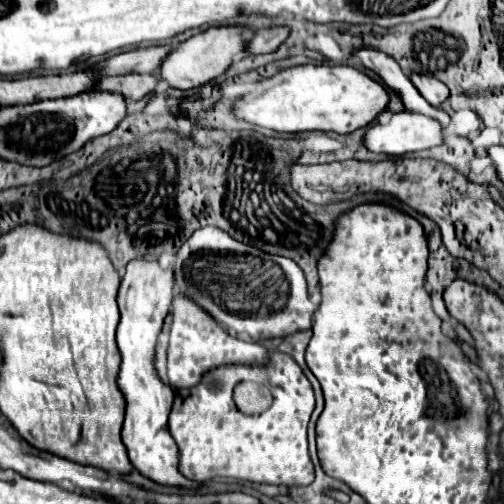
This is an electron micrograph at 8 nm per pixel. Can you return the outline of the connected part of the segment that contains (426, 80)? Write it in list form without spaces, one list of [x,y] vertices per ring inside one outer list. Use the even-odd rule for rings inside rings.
[[[414,73],[410,79],[412,79],[414,87],[420,91],[420,95],[424,95],[426,101],[428,101],[430,105],[434,105],[434,107],[440,107],[440,105],[448,99],[448,95],[450,95],[448,87],[446,87],[444,83],[440,83],[438,79],[434,79],[434,77],[416,75],[416,73]]]

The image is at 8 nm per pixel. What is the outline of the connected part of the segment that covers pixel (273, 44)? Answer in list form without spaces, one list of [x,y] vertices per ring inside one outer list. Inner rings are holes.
[[[276,27],[276,29],[262,29],[258,33],[254,33],[248,41],[246,41],[246,53],[258,55],[258,53],[272,53],[276,51],[288,37],[288,29],[286,27]]]

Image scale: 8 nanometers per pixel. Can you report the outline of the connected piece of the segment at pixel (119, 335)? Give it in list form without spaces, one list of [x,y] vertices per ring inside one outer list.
[[[130,261],[118,289],[120,323],[116,329],[116,341],[122,355],[118,371],[118,389],[126,401],[126,417],[122,425],[122,443],[128,451],[132,465],[148,479],[160,485],[196,487],[178,471],[178,449],[168,433],[168,413],[172,407],[174,391],[166,385],[154,367],[154,351],[158,335],[162,333],[164,317],[168,315],[174,299],[174,275],[172,269],[160,269],[156,261]]]

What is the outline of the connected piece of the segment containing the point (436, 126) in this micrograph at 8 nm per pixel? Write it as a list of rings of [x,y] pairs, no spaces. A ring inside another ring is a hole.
[[[400,111],[392,113],[388,123],[370,123],[362,141],[372,153],[400,157],[440,145],[442,129],[438,121],[426,115]]]

